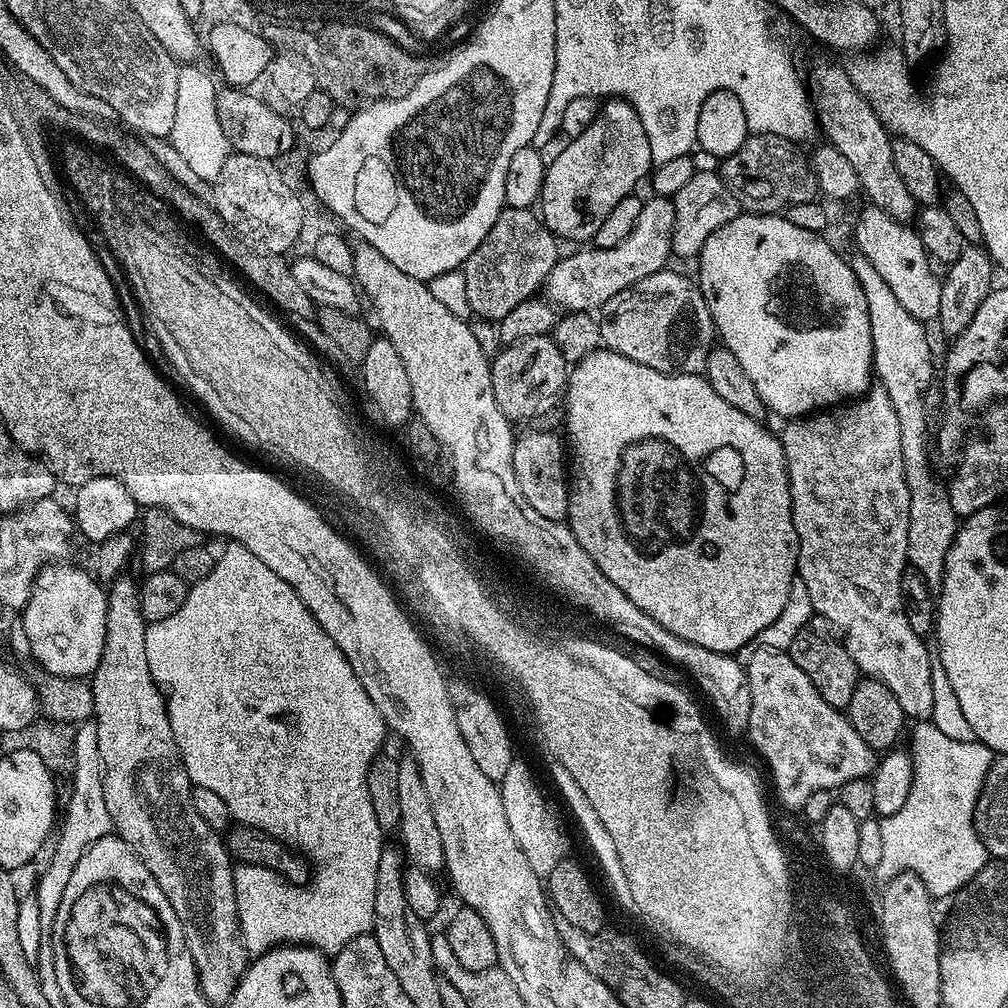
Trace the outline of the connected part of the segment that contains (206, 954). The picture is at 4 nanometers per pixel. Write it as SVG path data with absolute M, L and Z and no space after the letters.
M121 574L111 581L107 589L108 609L106 610L106 642L102 650L102 662L98 664L95 672L90 677L92 693L94 694L94 722L98 726L98 754L100 755L100 765L102 766L102 794L106 794L106 810L110 810L110 818L115 835L121 840L125 840L135 852L140 855L140 861L154 874L158 886L162 886L162 894L170 898L170 906L174 906L174 914L178 914L178 922L182 922L182 934L186 938L186 946L190 950L190 958L194 958L194 966L198 974L200 989L209 1005L220 1006L227 1005L228 999L234 994L238 982L244 977L244 971L248 969L250 957L244 948L244 943L240 937L240 919L236 909L236 895L234 894L234 878L232 870L233 861L230 859L225 841L221 833L215 832L206 822L202 822L202 817L198 815L198 810L194 810L192 805L192 789L194 787L192 780L186 774L184 769L184 760L176 748L176 739L174 730L170 726L168 717L168 704L160 687L156 685L156 679L150 674L150 666L146 662L146 630L148 624L142 618L140 613L140 590L137 581L131 580L128 574Z

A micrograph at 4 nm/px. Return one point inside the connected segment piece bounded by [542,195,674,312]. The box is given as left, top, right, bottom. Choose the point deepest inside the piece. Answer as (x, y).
(584, 281)

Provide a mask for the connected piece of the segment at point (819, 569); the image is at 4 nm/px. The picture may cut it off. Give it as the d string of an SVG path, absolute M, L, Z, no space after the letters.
M881 386L869 387L863 396L849 400L835 408L825 408L807 416L797 416L789 419L784 429L779 429L780 445L784 447L784 457L788 467L788 485L792 495L792 521L798 534L798 558L796 566L798 579L806 582L806 590L810 594L812 611L815 615L826 618L833 632L843 640L850 658L854 658L856 667L865 677L882 681L887 689L898 698L905 717L912 722L924 722L931 717L934 710L934 693L930 683L930 674L934 663L933 653L924 643L925 637L914 634L908 621L908 612L904 595L900 589L902 574L908 564L908 515L910 514L910 490L906 486L906 474L902 466L902 441L898 430L898 414L894 414L894 406L890 406L890 394Z

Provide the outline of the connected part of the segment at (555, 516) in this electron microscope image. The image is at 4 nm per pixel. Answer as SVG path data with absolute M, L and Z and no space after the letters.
M555 431L519 433L513 439L514 478L522 498L542 514L542 518L563 521L568 515L568 489L570 487L570 468L566 463L566 444L558 438Z

